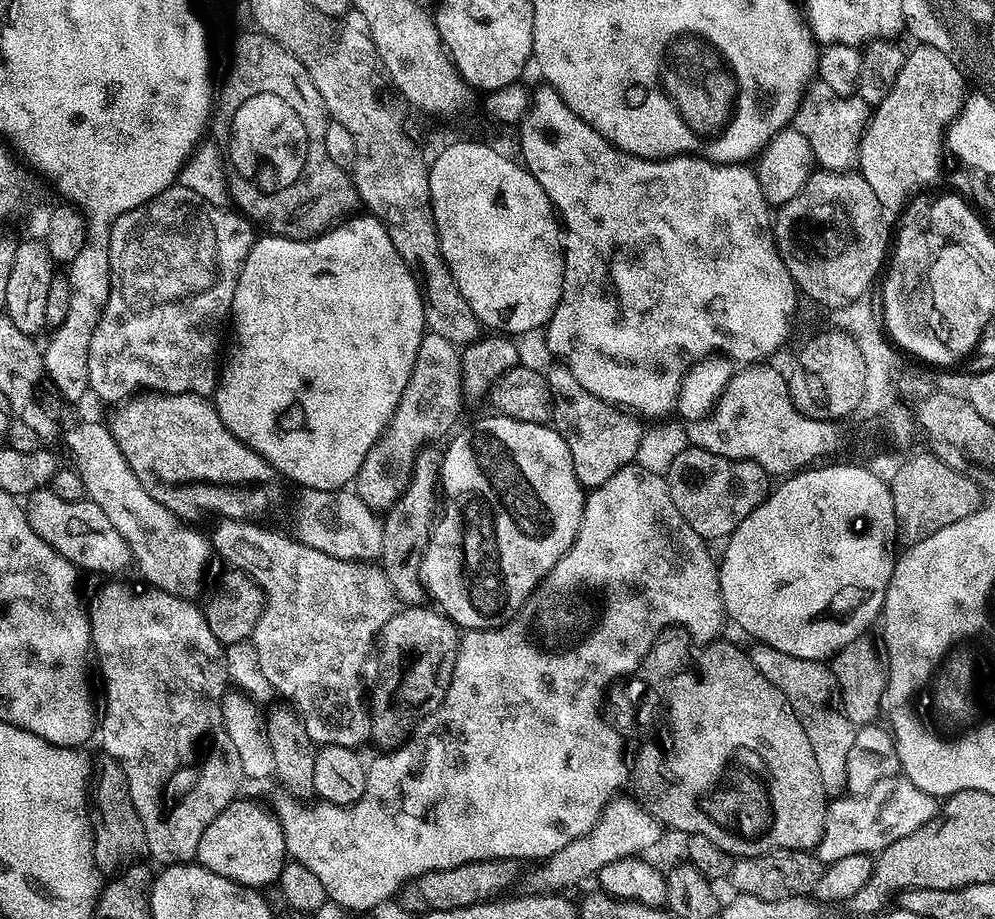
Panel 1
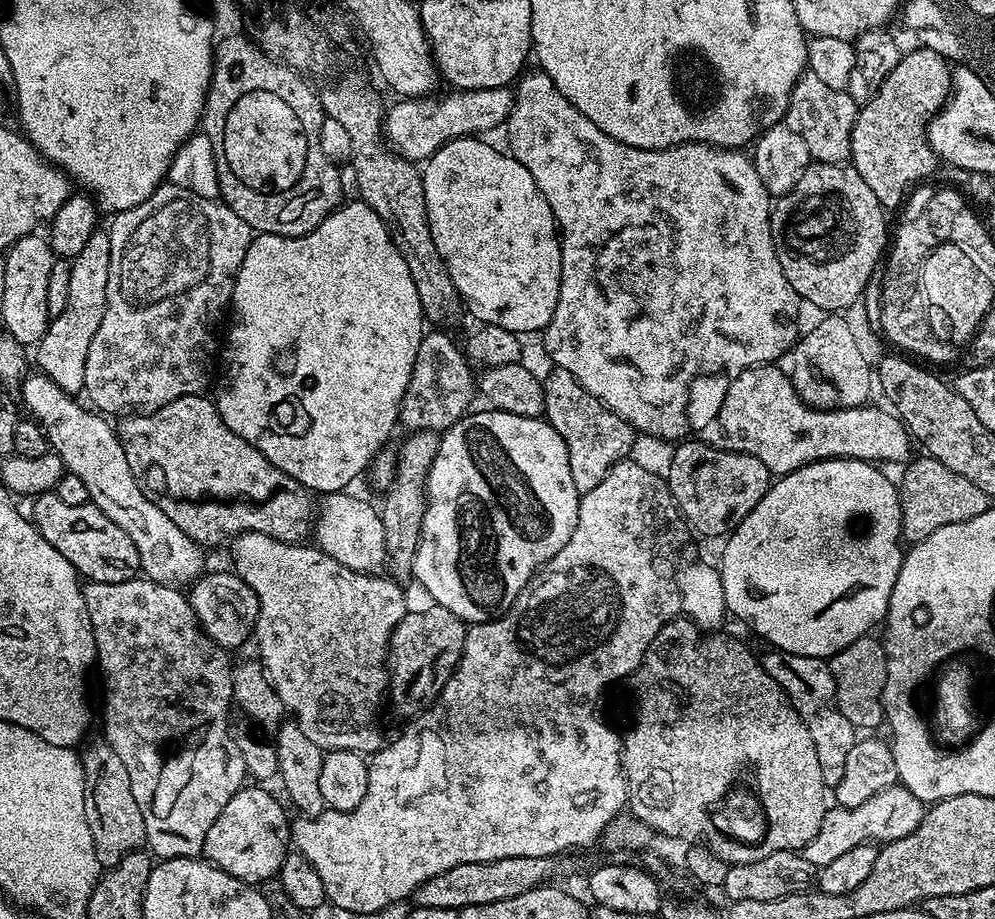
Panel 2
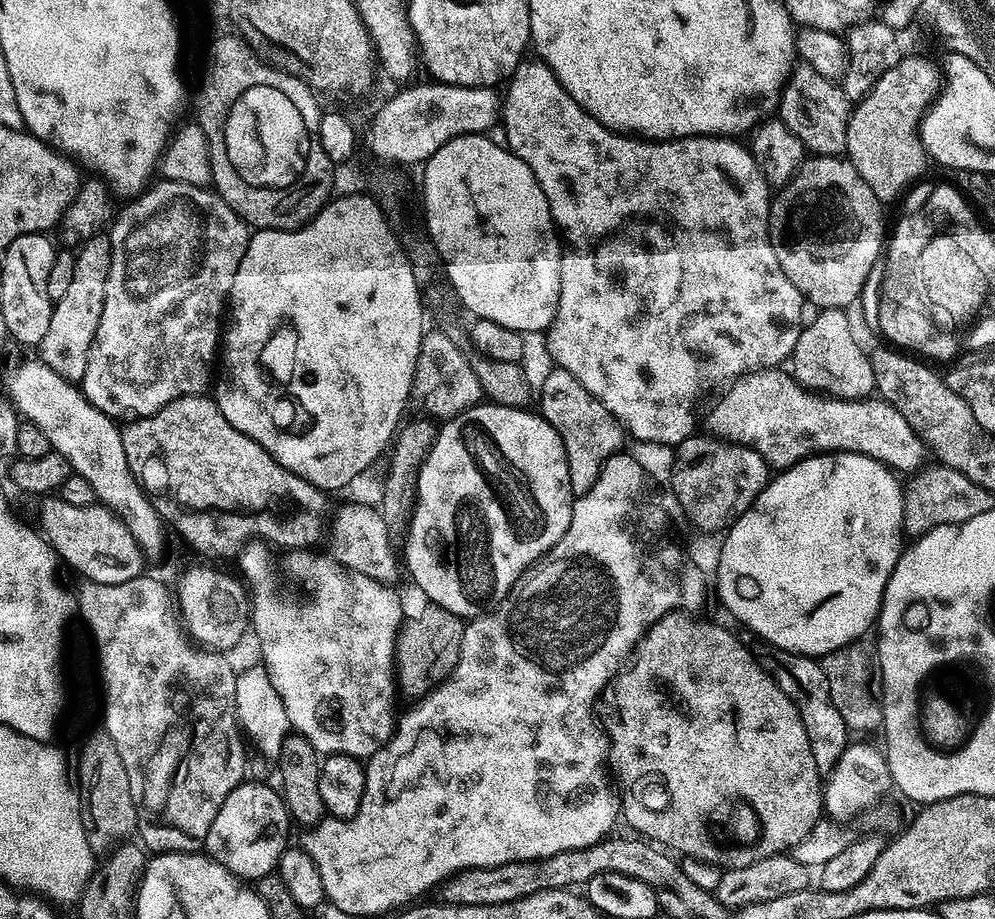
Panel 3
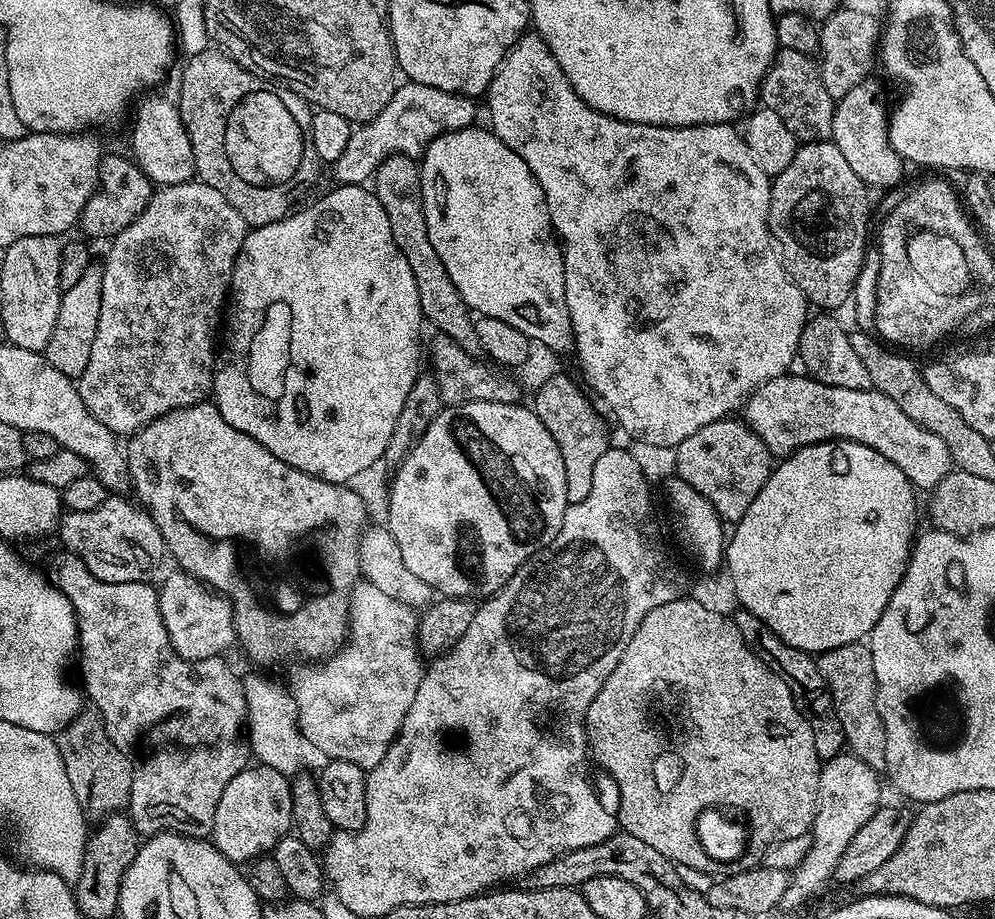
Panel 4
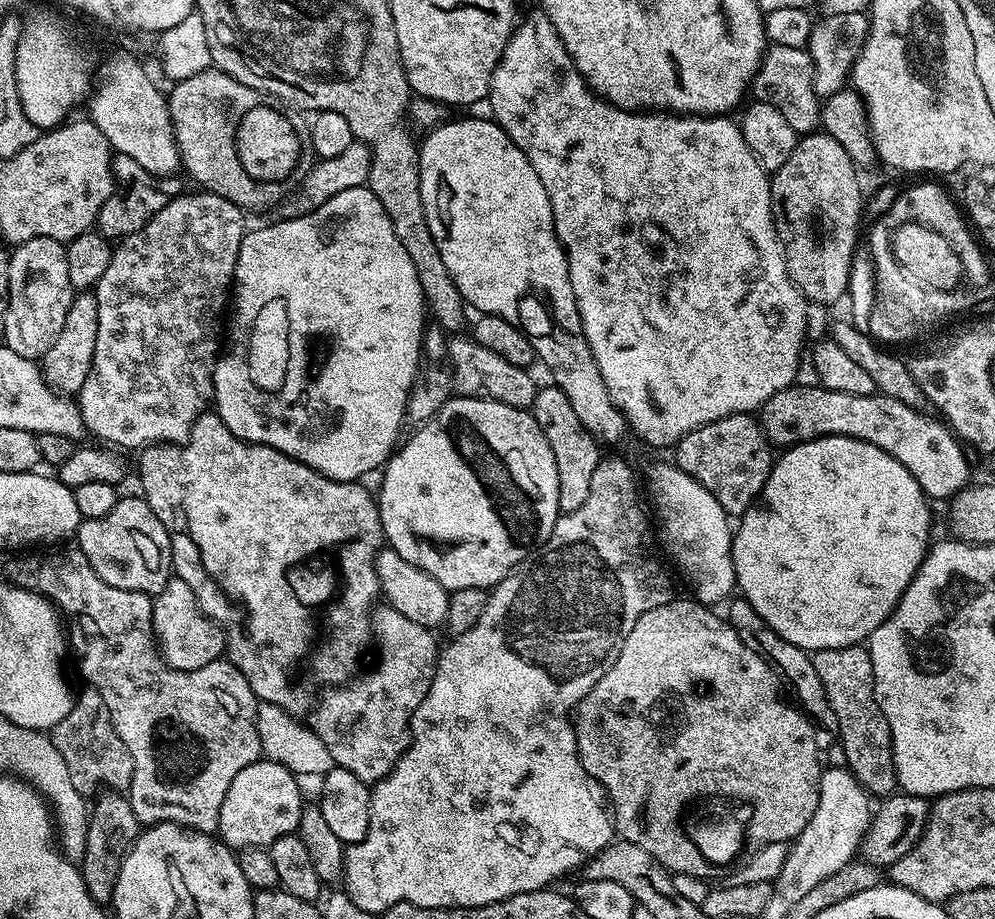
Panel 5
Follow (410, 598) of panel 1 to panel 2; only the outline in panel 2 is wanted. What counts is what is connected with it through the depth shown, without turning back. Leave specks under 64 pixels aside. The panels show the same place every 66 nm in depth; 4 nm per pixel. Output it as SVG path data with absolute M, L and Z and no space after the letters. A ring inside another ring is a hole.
M422 430L412 432L409 440L398 448L396 457L396 479L392 481L391 488L387 489L384 508L379 509L382 518L382 530L386 534L386 554L388 555L387 567L392 568L391 575L397 581L404 582L412 576L412 563L416 547L420 541L422 518L426 503L426 485L430 466L438 454L441 433Z

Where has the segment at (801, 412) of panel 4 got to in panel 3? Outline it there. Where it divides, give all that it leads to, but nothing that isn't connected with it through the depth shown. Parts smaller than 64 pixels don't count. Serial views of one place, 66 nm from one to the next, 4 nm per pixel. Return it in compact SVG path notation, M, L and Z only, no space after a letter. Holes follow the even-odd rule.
M763 368L760 372L746 374L734 381L720 398L708 416L707 431L711 435L752 448L772 470L789 468L799 460L822 452L857 452L882 462L897 474L915 474L926 464L924 441L918 438L918 434L914 434L910 422L906 422L906 418L902 418L902 414L898 414L894 406L879 398L841 400L839 396L814 392L797 382L795 376L780 368Z

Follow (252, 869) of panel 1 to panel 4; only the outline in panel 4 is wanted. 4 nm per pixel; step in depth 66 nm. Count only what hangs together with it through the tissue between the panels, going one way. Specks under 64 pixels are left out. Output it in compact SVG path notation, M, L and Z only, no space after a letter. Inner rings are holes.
M249 766L234 774L226 790L222 790L218 810L214 810L210 839L227 860L240 866L243 860L251 862L271 853L276 843L292 831L292 785L289 777L278 770Z

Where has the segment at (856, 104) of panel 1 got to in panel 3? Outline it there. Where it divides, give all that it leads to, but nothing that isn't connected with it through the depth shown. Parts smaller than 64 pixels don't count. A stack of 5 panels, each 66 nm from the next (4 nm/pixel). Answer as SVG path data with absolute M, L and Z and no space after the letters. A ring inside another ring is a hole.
M800 62L793 67L785 80L783 89L778 97L778 118L791 130L799 140L804 143L809 153L817 156L840 156L848 147L846 142L846 130L850 115L850 101L833 81L828 80L818 70L814 70L809 64Z

